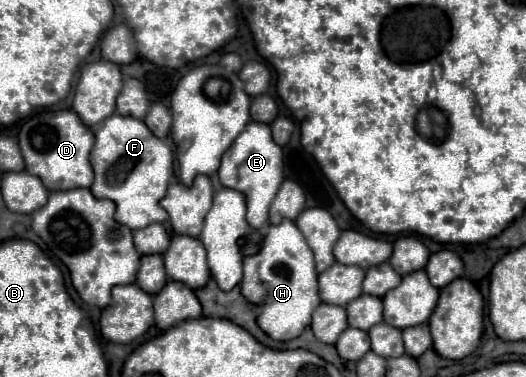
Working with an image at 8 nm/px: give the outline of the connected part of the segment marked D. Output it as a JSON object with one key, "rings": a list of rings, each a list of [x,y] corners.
{"rings":[[[72,110],[40,112],[32,116],[18,134],[20,150],[26,162],[26,172],[36,174],[48,190],[72,190],[72,188],[90,188],[94,172],[90,166],[90,150],[94,134]]]}

